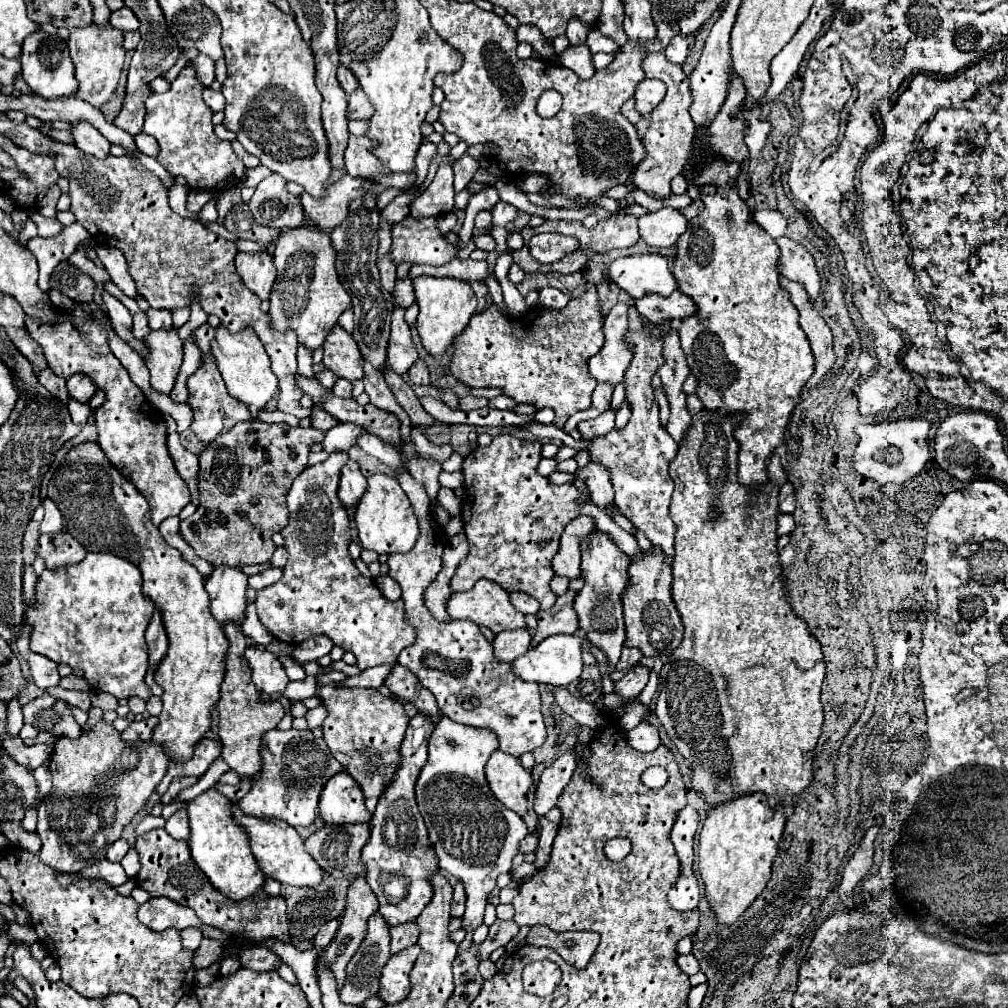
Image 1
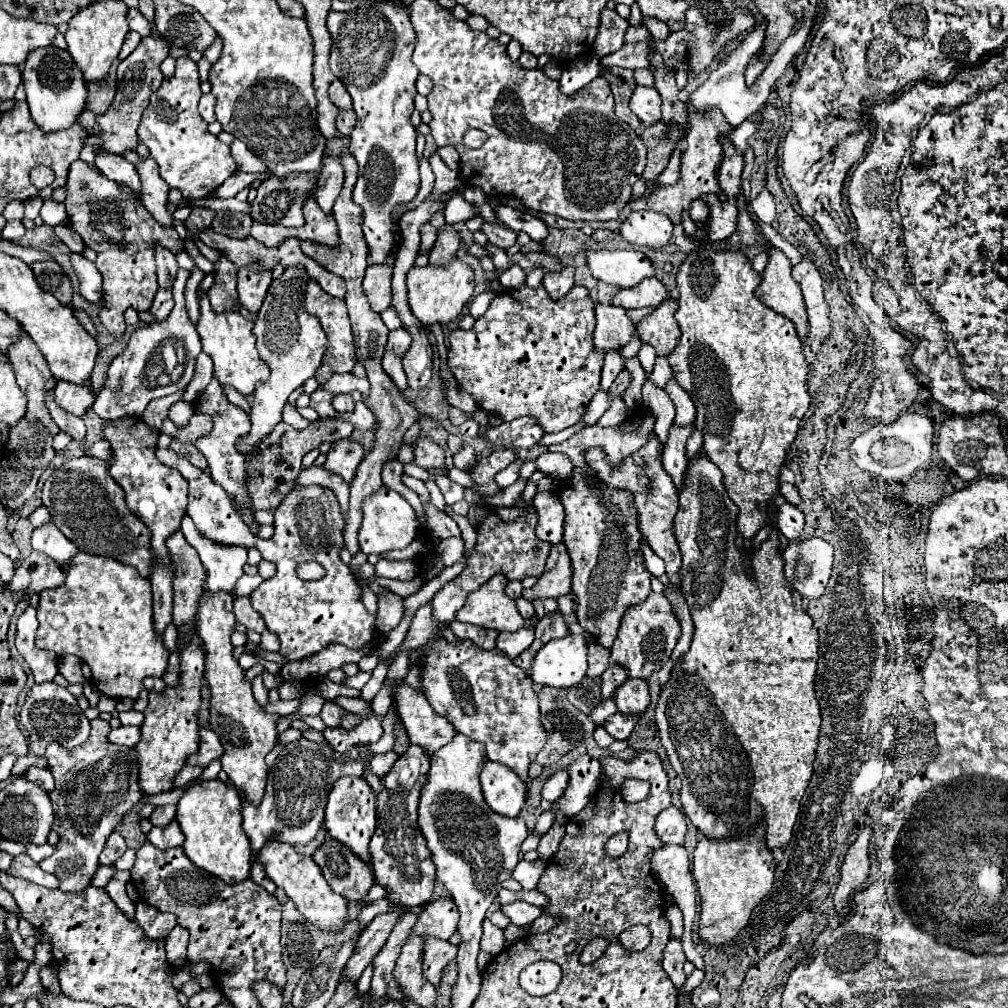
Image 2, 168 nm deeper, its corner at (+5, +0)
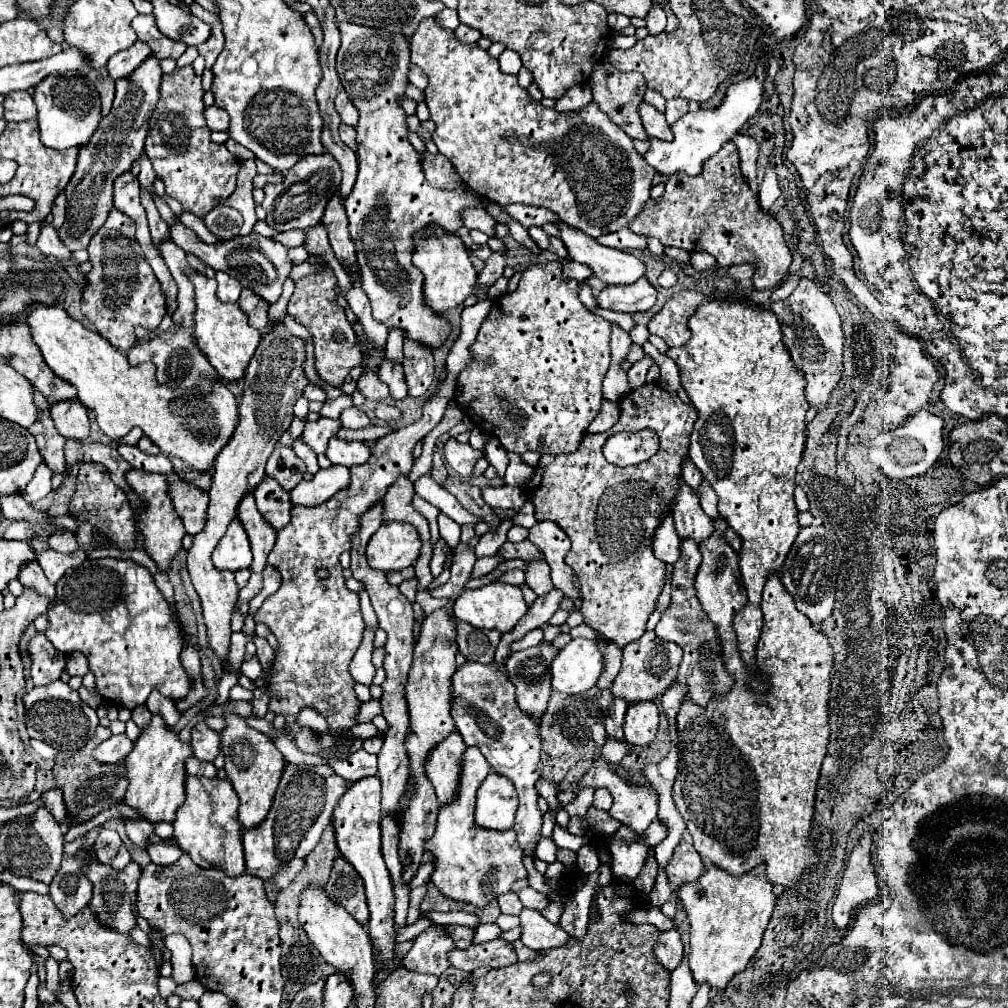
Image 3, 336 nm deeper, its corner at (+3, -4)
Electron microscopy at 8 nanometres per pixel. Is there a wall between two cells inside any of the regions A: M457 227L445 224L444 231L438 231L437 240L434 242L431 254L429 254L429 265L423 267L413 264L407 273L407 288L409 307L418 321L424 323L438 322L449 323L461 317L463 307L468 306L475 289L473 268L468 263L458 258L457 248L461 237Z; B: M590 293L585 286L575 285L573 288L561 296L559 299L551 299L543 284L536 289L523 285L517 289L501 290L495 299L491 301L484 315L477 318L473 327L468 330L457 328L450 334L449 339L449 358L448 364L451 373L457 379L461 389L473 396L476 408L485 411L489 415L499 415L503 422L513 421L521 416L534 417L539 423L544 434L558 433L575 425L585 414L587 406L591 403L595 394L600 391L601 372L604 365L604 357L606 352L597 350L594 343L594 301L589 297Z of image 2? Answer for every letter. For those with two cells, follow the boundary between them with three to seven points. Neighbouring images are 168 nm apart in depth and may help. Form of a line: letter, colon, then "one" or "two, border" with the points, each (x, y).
A: two, border (457, 258), (451, 258), (441, 264), (430, 264)
B: one

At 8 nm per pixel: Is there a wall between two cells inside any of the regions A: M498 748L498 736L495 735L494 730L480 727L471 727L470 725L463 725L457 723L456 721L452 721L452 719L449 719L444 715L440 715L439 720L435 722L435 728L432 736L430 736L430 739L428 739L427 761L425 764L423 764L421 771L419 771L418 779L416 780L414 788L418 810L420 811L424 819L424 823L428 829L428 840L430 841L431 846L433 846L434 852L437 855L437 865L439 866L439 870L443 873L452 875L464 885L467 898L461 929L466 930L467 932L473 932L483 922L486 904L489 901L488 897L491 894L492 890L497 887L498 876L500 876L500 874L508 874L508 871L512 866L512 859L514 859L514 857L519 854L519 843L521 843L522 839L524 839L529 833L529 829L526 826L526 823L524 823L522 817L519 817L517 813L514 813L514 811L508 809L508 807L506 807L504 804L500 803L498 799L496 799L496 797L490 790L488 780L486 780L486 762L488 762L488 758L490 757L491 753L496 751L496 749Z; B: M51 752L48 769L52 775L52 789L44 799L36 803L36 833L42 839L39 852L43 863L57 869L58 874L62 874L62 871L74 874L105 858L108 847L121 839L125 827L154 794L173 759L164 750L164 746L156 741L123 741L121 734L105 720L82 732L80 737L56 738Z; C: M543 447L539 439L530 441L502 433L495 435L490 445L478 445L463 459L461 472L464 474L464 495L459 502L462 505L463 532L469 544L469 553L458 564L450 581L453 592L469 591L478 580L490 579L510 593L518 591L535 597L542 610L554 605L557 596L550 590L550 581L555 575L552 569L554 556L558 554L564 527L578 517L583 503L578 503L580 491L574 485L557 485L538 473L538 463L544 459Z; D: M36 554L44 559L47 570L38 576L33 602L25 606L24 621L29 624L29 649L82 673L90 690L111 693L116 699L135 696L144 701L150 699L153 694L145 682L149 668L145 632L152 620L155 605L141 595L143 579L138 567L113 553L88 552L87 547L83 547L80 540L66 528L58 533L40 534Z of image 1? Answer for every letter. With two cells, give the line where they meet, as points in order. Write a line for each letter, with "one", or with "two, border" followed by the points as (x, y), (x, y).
A: one
B: one
C: one
D: two, border (88, 552), (84, 558), (75, 563), (47, 570)

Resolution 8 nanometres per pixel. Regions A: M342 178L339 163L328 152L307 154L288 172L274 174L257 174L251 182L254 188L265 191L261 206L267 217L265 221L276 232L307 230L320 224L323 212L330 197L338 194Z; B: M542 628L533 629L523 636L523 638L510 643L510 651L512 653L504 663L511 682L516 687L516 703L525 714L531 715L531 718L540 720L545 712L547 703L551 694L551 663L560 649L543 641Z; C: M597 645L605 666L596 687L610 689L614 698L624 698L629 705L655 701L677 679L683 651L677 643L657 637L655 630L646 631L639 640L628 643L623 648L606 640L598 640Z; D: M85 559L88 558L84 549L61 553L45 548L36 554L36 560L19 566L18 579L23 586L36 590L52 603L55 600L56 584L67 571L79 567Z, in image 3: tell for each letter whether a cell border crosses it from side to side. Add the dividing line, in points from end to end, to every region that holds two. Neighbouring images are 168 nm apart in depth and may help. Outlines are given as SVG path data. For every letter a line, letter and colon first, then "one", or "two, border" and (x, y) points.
A: two, border (284, 173), (283, 178), (279, 182), (268, 183), (262, 187)
B: two, border (542, 640), (532, 647), (512, 653)
C: two, border (622, 648), (619, 670), (614, 676), (610, 688)
D: two, border (36, 560), (47, 580), (55, 586)

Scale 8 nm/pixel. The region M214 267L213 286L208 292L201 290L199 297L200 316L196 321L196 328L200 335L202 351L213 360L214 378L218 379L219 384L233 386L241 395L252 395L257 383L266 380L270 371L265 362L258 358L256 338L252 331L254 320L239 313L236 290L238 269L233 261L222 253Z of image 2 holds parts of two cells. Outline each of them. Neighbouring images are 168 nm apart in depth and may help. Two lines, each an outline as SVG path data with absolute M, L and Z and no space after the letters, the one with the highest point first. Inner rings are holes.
M220 254L219 260L214 263L215 274L213 286L208 289L208 298L211 308L216 313L223 310L233 310L239 312L238 293L236 290L236 280L238 269L233 261Z
M200 292L200 316L196 321L196 328L200 335L202 351L213 360L214 378L218 379L219 384L233 386L241 395L252 395L257 383L266 380L270 373L265 362L258 358L256 338L252 331L254 320L247 319L233 310L216 313L211 308L208 292Z

